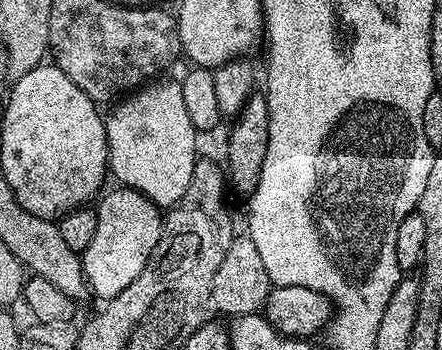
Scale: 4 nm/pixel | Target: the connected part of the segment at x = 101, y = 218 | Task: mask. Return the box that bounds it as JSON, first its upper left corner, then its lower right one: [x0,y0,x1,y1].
[81,186,164,300]

